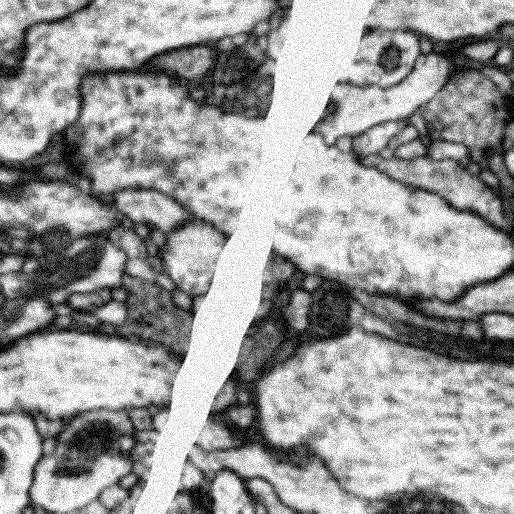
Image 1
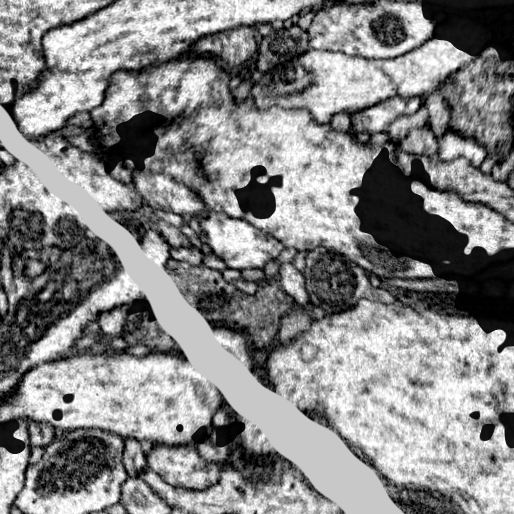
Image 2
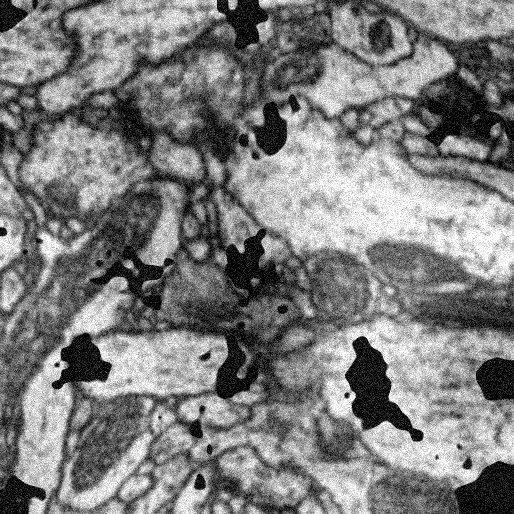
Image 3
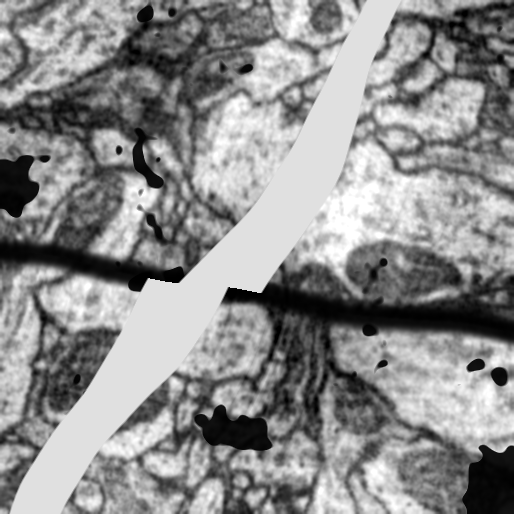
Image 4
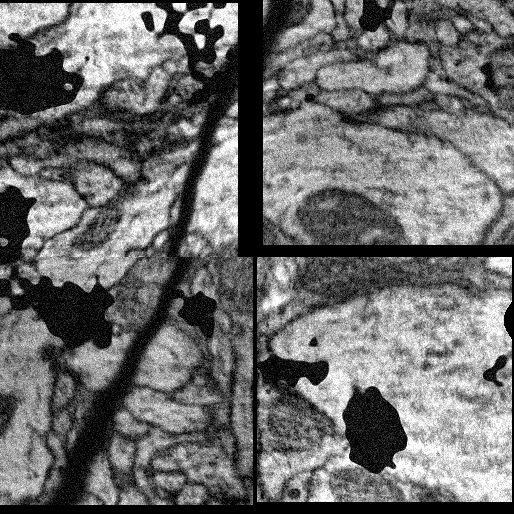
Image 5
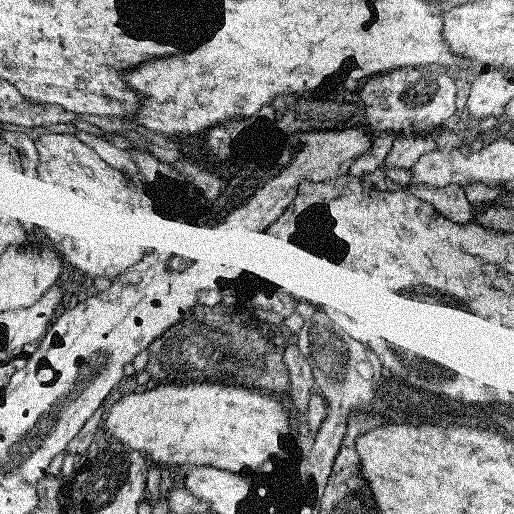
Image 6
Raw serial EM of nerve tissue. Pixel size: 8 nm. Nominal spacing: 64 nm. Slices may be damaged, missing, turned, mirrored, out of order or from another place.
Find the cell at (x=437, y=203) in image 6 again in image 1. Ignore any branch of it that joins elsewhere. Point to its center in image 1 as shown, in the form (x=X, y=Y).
(x=414, y=150)

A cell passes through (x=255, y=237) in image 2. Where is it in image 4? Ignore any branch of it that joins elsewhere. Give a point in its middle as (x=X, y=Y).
(x=208, y=229)

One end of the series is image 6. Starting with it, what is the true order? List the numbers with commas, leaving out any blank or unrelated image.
6, 5, 4, 3, 2, 1

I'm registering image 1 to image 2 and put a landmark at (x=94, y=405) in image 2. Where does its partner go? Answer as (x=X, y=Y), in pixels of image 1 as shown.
(x=93, y=381)

